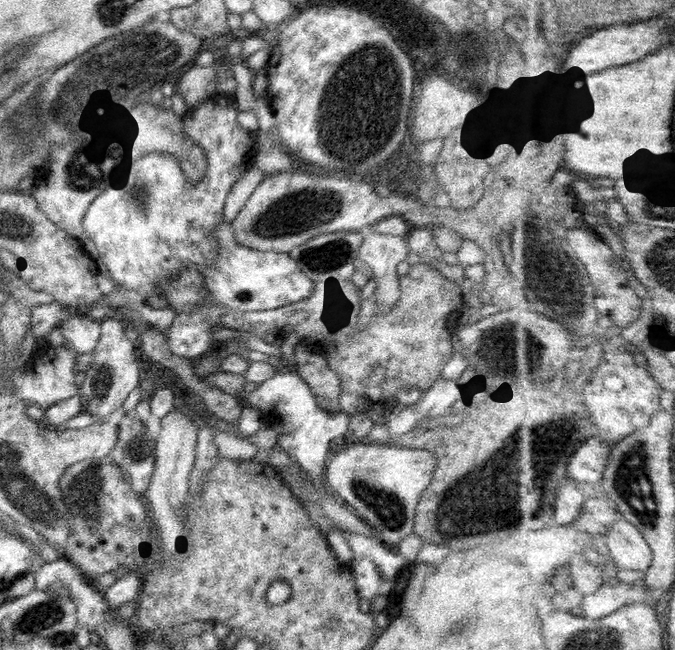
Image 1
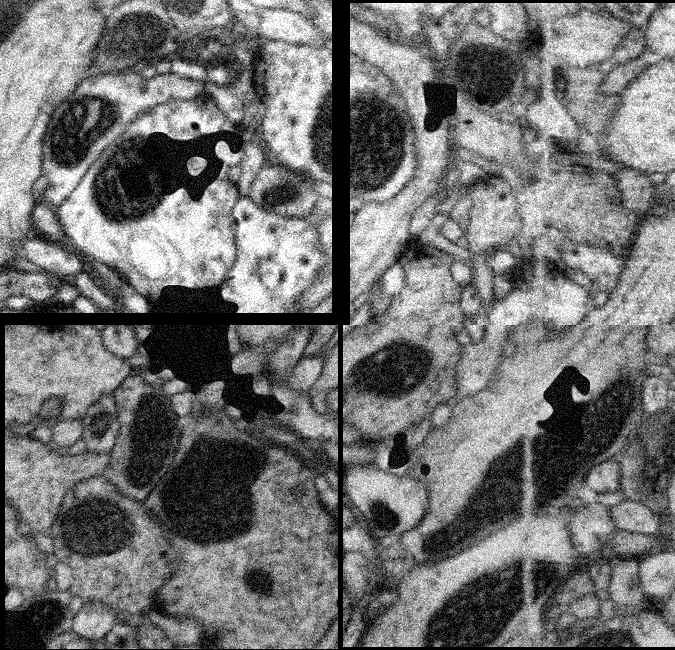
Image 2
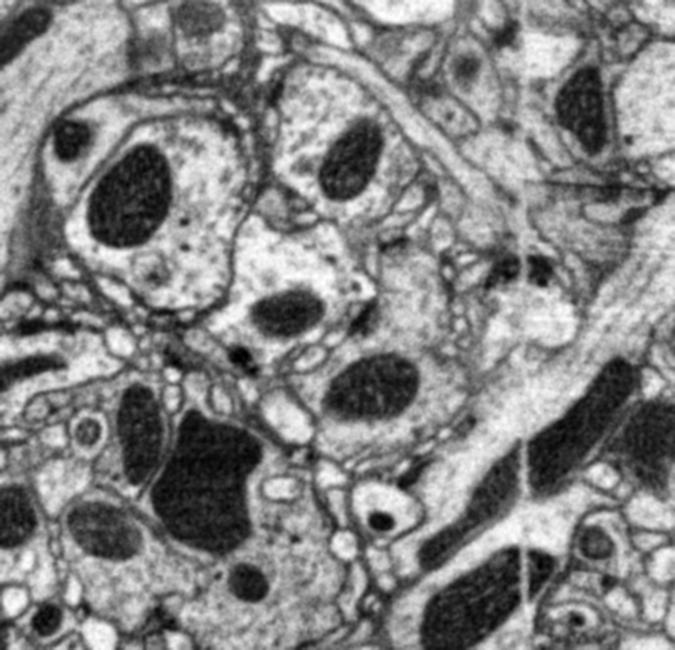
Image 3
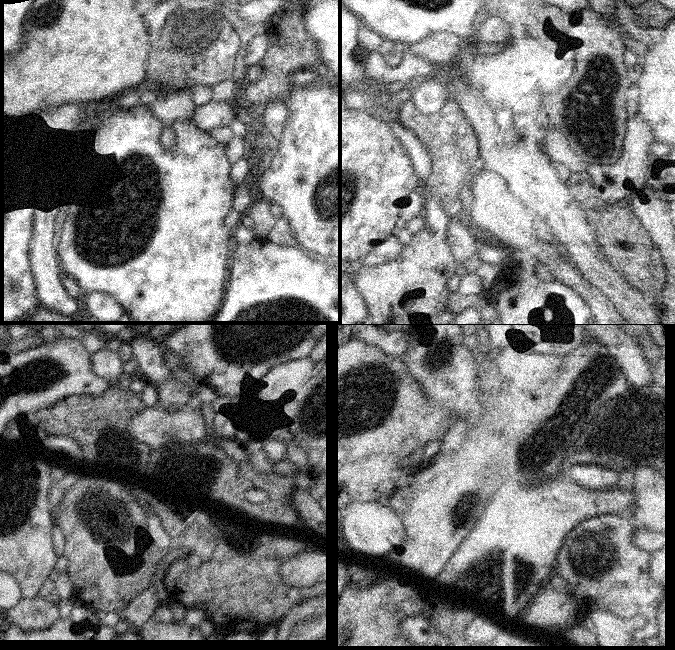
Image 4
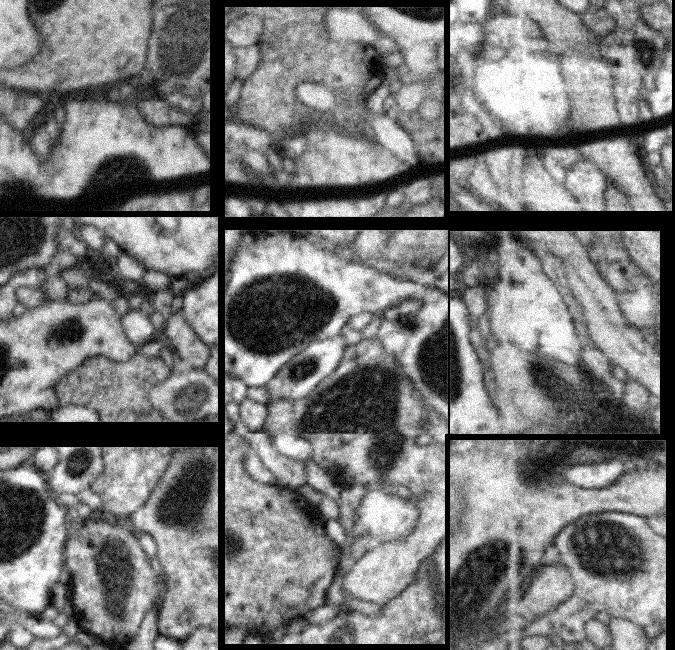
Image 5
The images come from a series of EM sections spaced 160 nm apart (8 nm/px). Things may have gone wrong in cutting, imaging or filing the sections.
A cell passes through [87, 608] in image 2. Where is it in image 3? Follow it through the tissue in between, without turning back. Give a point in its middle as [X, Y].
[100, 637]

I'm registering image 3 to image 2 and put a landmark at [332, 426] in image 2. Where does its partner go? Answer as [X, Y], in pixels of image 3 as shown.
[325, 422]

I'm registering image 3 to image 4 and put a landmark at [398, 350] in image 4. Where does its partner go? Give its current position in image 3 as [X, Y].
[410, 346]

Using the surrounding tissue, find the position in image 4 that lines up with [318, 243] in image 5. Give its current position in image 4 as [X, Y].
[316, 268]

